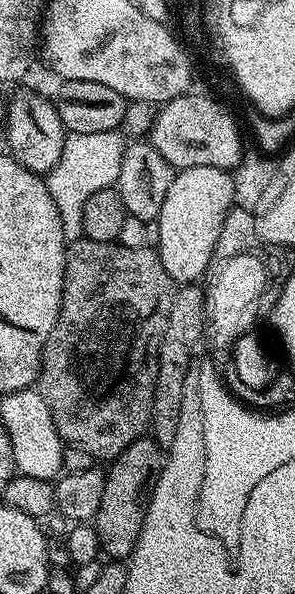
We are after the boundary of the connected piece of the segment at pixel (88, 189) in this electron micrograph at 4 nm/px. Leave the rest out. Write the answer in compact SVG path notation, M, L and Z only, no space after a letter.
M96 131L92 135L70 133L64 143L64 151L60 155L60 163L45 174L44 180L52 195L52 203L56 203L56 211L60 211L60 223L67 242L82 237L84 223L84 203L96 195L96 191L117 186L120 175L120 159L124 159L128 141L118 131Z

